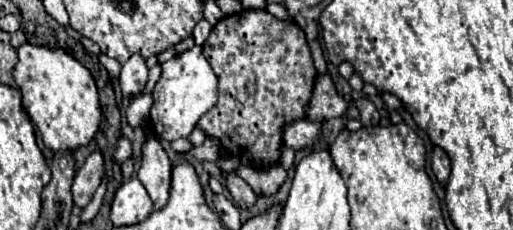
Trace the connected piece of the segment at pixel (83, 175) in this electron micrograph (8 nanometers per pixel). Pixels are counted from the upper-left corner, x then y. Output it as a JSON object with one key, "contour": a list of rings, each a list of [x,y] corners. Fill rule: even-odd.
{"contour":[[[96,150],[86,158],[82,168],[76,172],[76,178],[72,184],[72,194],[74,194],[76,206],[84,208],[92,200],[102,174],[104,174],[104,160],[102,160],[100,150]]]}

